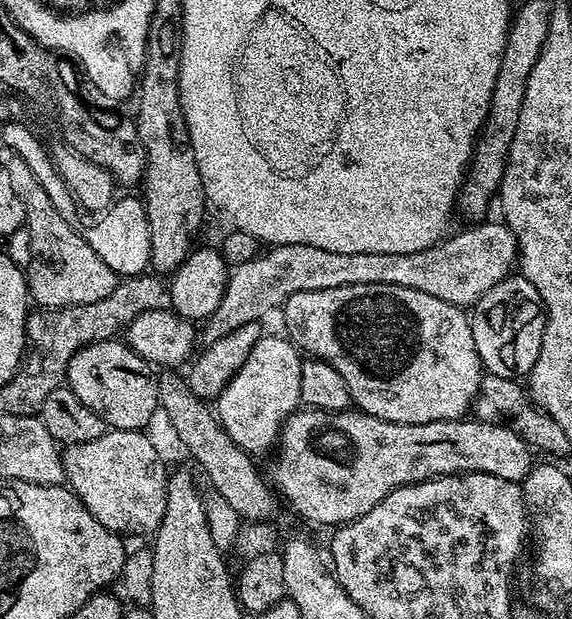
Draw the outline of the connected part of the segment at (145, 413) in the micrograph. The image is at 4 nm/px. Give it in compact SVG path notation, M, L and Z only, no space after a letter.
M117 338L89 343L72 357L66 370L66 383L106 422L107 428L115 431L142 431L152 411L159 407L158 380L152 374L151 364L140 358L130 344Z

